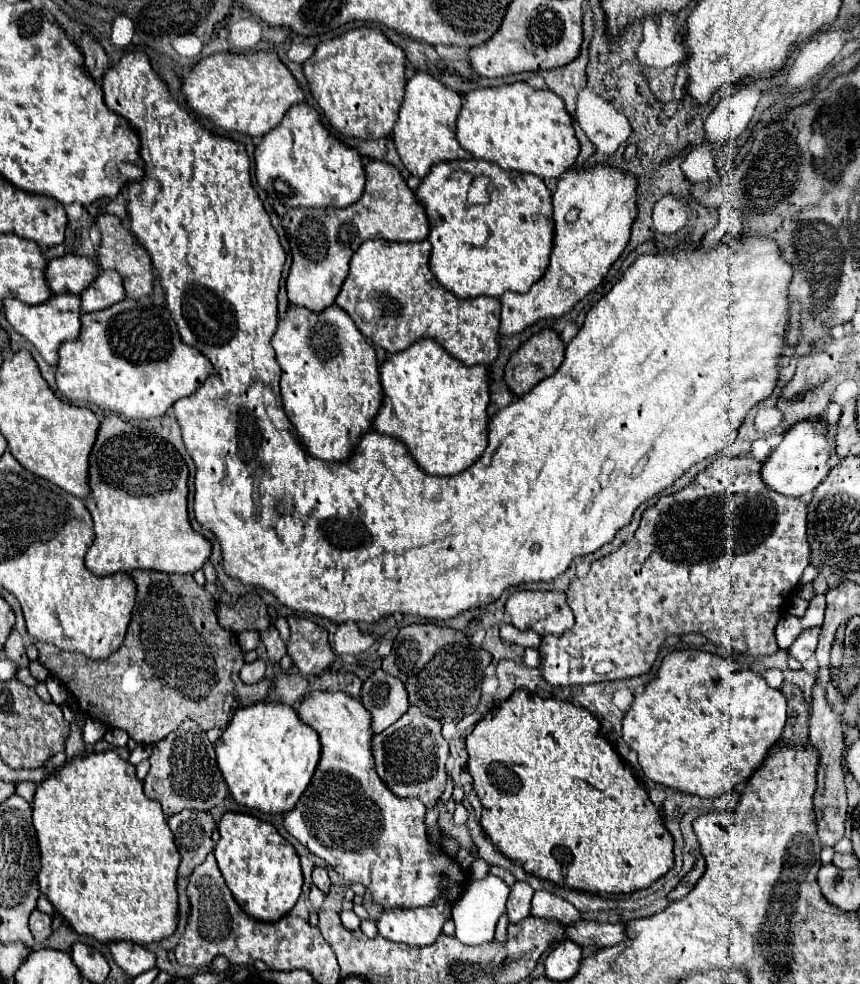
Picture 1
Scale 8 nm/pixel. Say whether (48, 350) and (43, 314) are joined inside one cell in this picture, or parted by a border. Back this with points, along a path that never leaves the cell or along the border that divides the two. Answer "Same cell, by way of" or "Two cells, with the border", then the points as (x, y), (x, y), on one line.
Same cell, by way of (51, 345)

